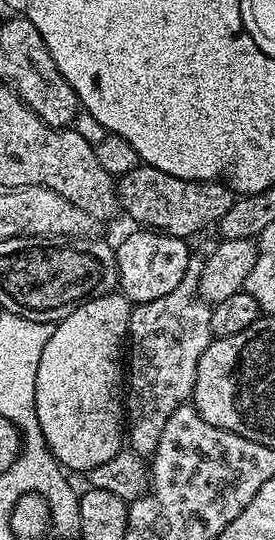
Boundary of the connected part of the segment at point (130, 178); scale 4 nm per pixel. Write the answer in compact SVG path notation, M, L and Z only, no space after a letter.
M146 164L133 168L133 172L118 175L117 189L122 213L127 213L135 224L160 232L177 231L184 240L191 240L194 234L201 233L206 226L218 224L221 216L233 208L237 197L235 191L222 180L202 182L178 178L169 176L169 172L161 172L161 168Z

